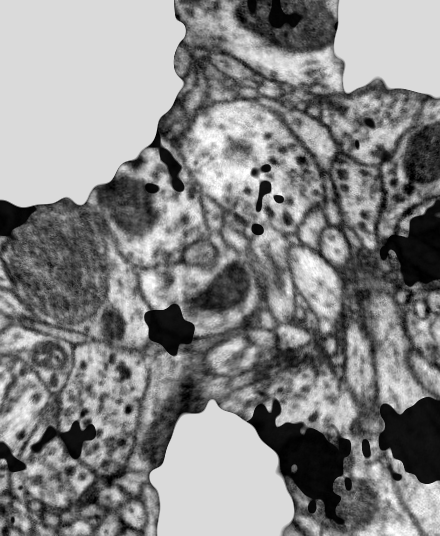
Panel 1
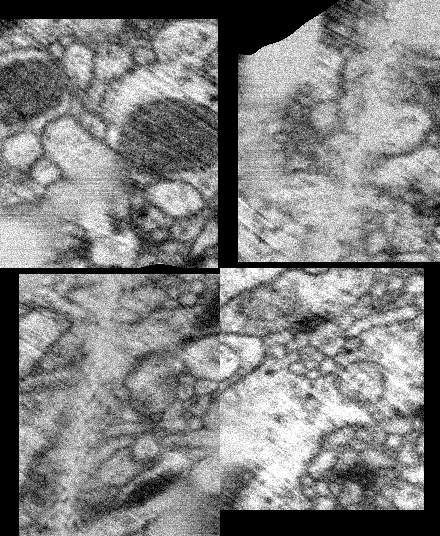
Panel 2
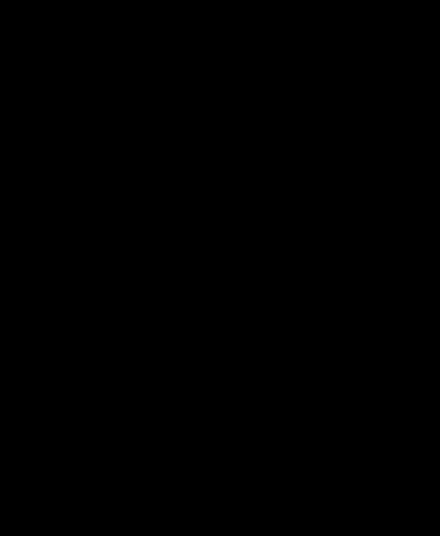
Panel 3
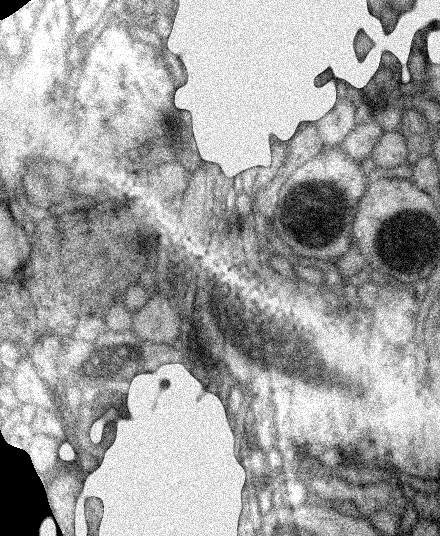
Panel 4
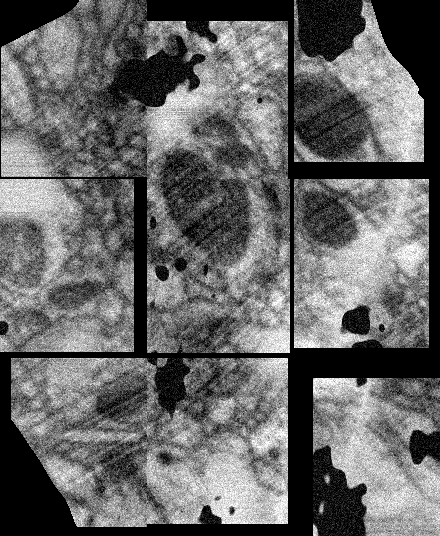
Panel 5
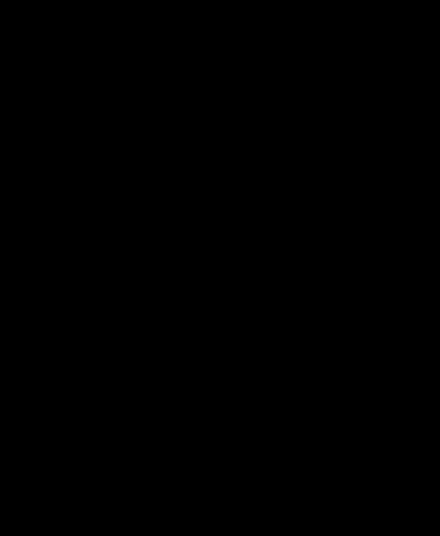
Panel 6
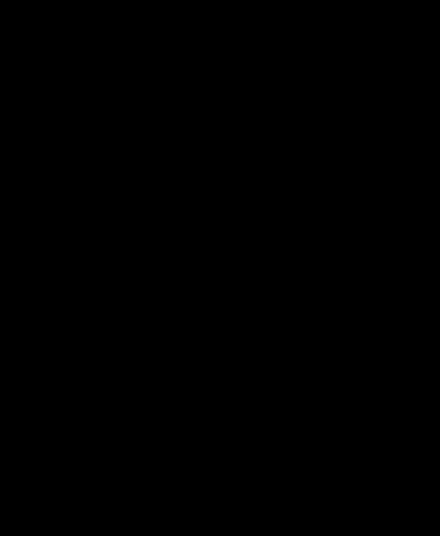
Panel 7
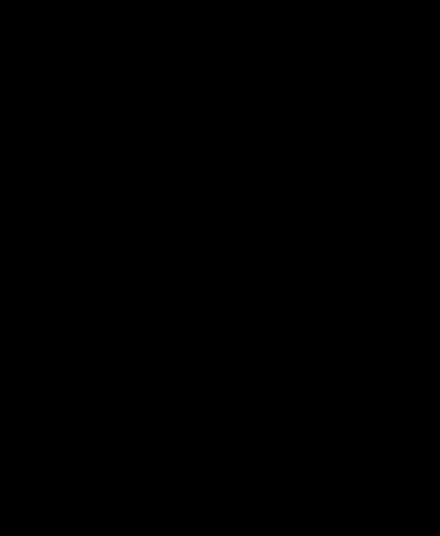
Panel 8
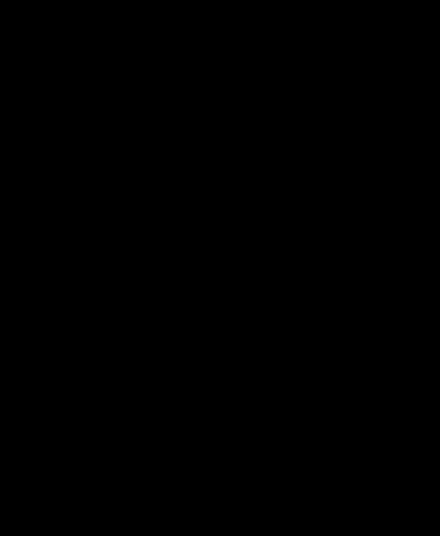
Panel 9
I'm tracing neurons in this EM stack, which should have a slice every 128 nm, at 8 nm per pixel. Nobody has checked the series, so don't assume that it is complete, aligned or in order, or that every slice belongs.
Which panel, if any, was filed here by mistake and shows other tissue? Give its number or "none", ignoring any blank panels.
1

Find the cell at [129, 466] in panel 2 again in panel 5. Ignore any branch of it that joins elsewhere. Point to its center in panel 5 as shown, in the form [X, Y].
[177, 427]

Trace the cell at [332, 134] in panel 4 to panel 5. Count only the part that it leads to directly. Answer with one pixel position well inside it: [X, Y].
[408, 253]

